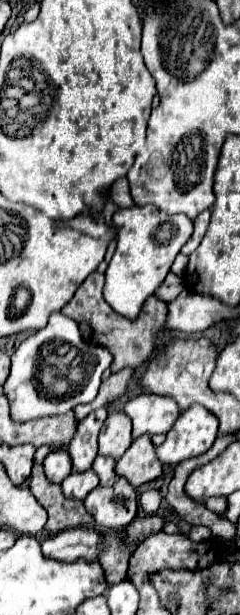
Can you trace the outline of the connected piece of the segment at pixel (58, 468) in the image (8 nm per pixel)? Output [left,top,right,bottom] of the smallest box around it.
[44,449,72,483]

